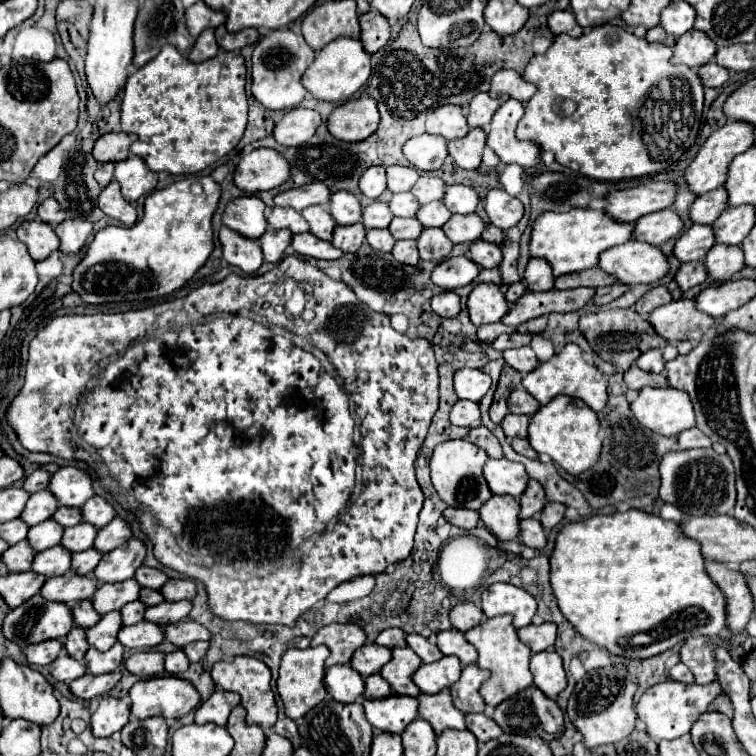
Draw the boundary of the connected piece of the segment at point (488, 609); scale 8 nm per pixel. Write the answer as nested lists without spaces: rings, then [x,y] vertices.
[[[492,583],[482,593],[482,611],[486,617],[508,613],[514,617],[514,627],[520,629],[532,623],[536,601],[528,591],[520,587],[514,587],[510,583]]]

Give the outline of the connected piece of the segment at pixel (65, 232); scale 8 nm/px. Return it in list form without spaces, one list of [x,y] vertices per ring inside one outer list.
[[[66,219],[54,231],[60,237],[60,249],[62,251],[78,253],[92,233],[92,223],[80,221],[80,219]]]

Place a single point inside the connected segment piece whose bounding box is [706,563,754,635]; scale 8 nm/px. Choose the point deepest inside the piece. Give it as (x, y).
(739, 604)

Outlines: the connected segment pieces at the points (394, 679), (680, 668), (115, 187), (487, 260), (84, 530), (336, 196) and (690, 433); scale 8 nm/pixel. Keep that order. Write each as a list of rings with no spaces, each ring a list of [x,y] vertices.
[[[410,647],[404,649],[392,649],[392,659],[382,667],[380,675],[390,683],[390,687],[398,695],[410,695],[418,697],[420,689],[412,683],[410,675],[422,665],[420,657],[410,651]]]
[[[684,663],[674,665],[674,667],[672,667],[668,673],[670,673],[670,677],[672,677],[674,681],[682,681],[682,683],[694,683],[692,673],[688,671],[688,667],[684,667]]]
[[[110,181],[108,187],[102,189],[100,197],[98,197],[98,207],[108,215],[114,217],[118,221],[122,221],[124,225],[134,225],[136,223],[136,209],[122,197],[120,193],[120,183]]]
[[[478,239],[476,243],[470,245],[470,257],[476,265],[480,267],[498,267],[500,261],[502,261],[502,251],[496,243],[488,243],[488,241],[482,241]]]
[[[78,523],[76,527],[64,529],[64,535],[60,539],[60,545],[64,549],[68,549],[70,553],[78,553],[78,551],[86,551],[92,547],[94,539],[96,539],[96,527],[88,527],[88,523]]]
[[[336,191],[330,195],[330,215],[338,225],[352,225],[360,221],[362,207],[360,201],[348,191]]]
[[[692,427],[678,435],[678,445],[680,449],[694,449],[694,447],[710,447],[712,441],[698,427]]]

